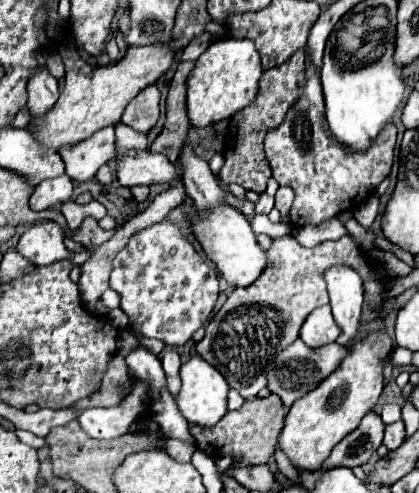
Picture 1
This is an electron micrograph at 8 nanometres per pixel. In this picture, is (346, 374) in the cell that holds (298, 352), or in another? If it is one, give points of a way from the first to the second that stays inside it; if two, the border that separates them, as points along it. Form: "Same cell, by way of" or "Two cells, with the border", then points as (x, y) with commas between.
Two cells, with the border (289, 409), (298, 398), (302, 398), (302, 396), (317, 388), (330, 374), (338, 370), (344, 358), (350, 354), (351, 347)

